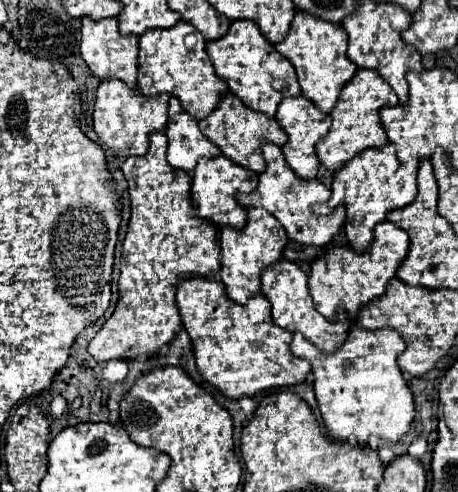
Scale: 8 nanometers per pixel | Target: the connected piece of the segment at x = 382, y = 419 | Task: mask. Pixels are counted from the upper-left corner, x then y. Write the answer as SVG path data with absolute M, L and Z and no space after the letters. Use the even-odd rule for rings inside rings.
M355 325L351 331L353 335L349 335L341 349L331 355L323 355L313 343L305 341L301 333L295 333L291 341L291 353L311 363L317 405L325 429L333 439L353 447L367 445L371 435L389 443L397 443L411 429L415 419L413 395L397 367L397 357L405 351L405 341L393 329L365 331ZM345 363L351 363L351 367L345 367Z

